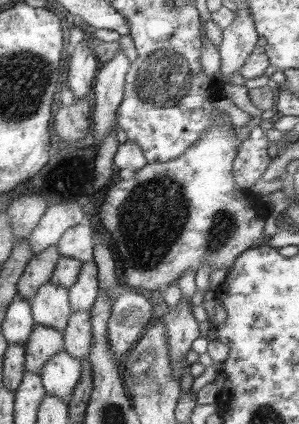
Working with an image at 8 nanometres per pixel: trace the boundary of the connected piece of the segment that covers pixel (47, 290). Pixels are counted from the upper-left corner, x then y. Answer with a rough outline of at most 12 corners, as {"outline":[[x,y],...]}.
{"outline":[[49,281],[29,302],[35,323],[65,333],[69,288]]}

